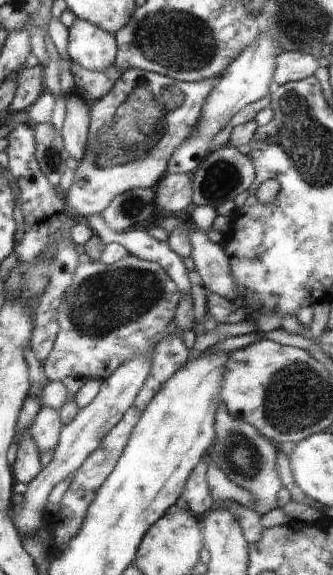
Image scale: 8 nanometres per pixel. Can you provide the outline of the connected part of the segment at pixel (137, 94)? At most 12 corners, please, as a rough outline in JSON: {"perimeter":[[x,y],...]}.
{"perimeter":[[128,69],[89,108],[76,222],[154,188],[218,78]]}

